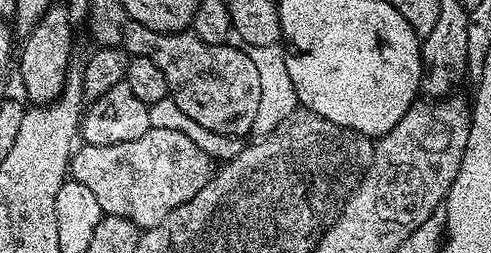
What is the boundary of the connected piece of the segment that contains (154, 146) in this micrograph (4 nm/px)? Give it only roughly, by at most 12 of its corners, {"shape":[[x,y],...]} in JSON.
{"shape":[[179,131],[81,144],[71,180],[153,229],[214,174]]}

